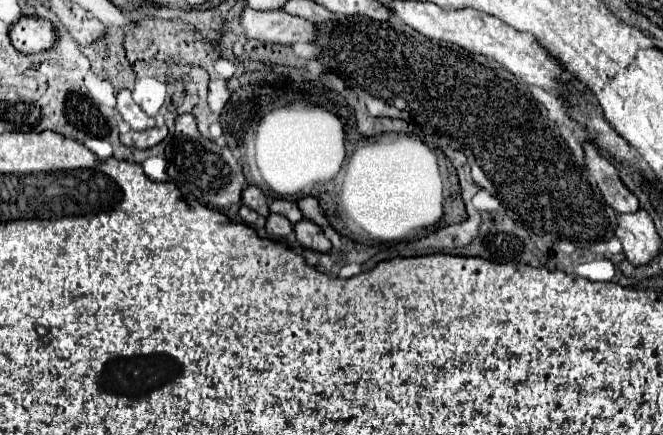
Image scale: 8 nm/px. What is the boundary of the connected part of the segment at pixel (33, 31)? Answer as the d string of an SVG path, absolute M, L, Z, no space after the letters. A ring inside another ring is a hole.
M21 16L9 28L11 44L25 54L35 54L51 48L55 44L55 34L51 22L39 16Z

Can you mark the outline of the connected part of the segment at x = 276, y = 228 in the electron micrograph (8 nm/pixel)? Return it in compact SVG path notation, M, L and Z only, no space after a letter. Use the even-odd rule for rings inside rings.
M269 214L265 230L267 230L269 238L279 240L279 238L287 238L293 232L293 226L291 226L291 222L287 222L287 218L283 218L279 214Z

